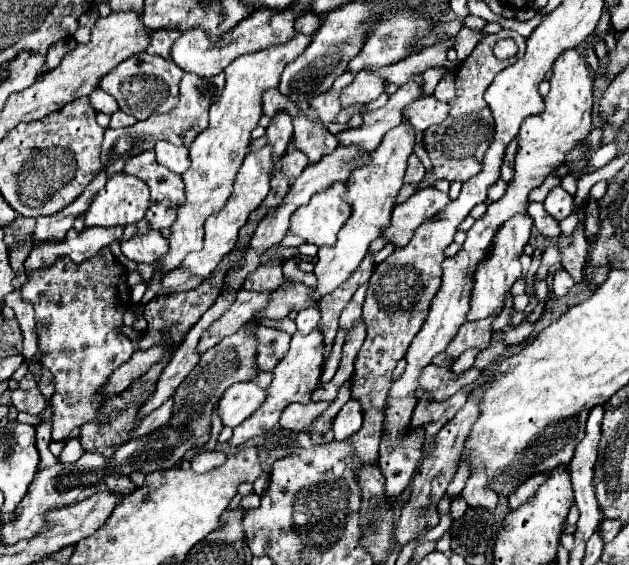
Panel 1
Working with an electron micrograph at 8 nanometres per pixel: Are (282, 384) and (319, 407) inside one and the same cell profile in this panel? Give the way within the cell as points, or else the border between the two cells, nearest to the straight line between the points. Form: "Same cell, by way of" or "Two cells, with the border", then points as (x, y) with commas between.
Two cells, with the border (278, 429), (280, 416), (282, 415), (282, 412), (284, 412), (284, 410), (290, 404), (293, 404), (294, 402), (308, 404), (308, 402), (311, 401)

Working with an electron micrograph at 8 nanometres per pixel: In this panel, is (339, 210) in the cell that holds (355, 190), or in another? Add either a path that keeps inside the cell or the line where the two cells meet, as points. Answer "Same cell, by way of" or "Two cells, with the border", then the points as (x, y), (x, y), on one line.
Two cells, with the border (319, 247), (335, 246), (338, 232), (352, 215), (352, 207), (344, 198), (345, 183)

